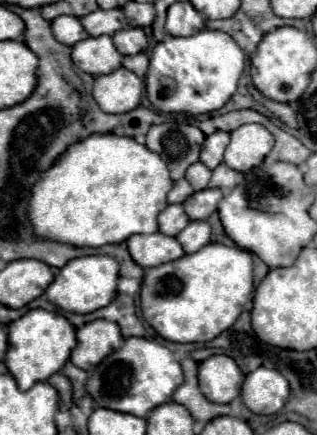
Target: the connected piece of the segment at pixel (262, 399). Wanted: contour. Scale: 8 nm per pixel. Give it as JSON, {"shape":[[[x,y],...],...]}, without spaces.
{"shape":[[[258,367],[248,373],[242,383],[242,402],[252,413],[274,415],[278,413],[290,397],[290,387],[286,377],[268,367]]]}

